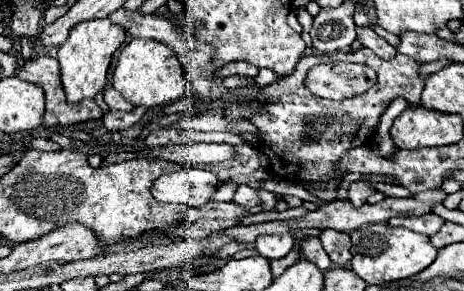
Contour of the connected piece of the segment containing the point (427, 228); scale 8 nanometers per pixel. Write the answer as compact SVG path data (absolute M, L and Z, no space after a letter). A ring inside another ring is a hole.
M427 213L421 217L393 217L393 219L389 219L389 225L393 225L393 227L407 227L407 229L411 229L415 233L423 233L427 237L437 233L437 229L443 223L445 221L435 213Z

